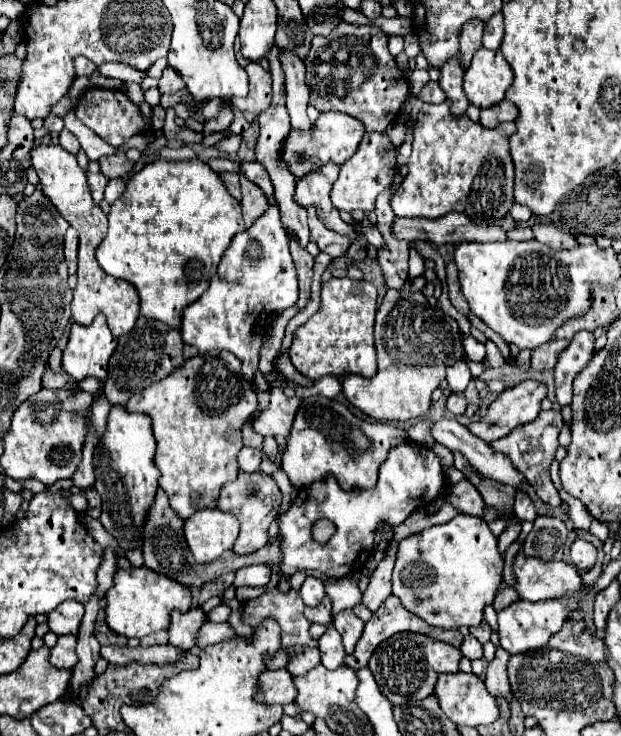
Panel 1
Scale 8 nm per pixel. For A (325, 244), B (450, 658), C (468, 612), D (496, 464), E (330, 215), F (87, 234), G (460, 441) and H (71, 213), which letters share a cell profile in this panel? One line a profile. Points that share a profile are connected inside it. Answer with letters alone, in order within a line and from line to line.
A
B
C
D G
E
F H

